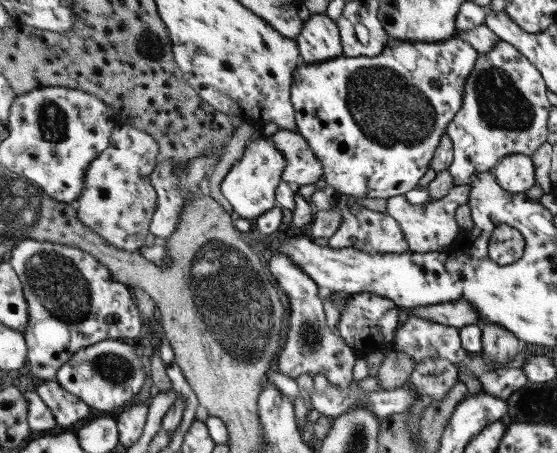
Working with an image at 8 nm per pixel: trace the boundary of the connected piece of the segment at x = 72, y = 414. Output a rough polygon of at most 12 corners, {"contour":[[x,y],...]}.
{"contour":[[56,379],[35,391],[61,428],[89,415],[86,403]]}

